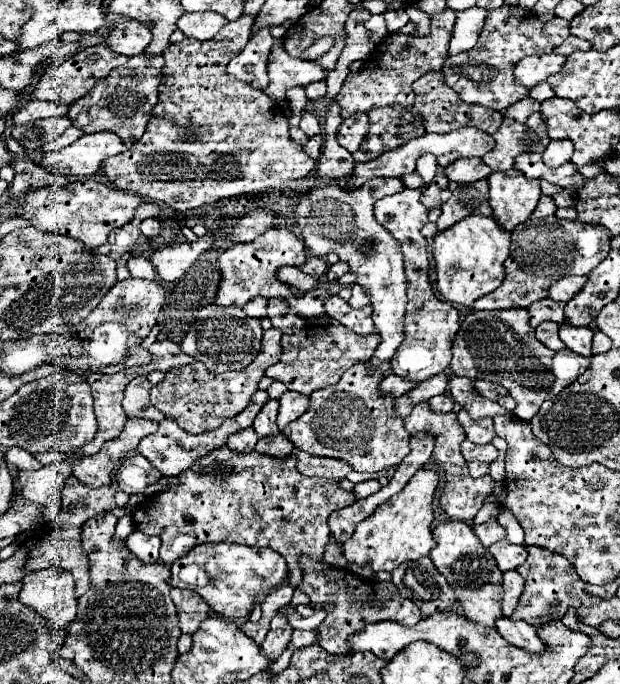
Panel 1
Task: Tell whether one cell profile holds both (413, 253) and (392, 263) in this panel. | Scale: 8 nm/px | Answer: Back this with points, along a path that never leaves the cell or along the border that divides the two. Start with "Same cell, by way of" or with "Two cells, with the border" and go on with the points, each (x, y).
Two cells, with the border (405, 317), (408, 278), (405, 274), (401, 243), (398, 239), (393, 238), (393, 235), (376, 221), (373, 212)

